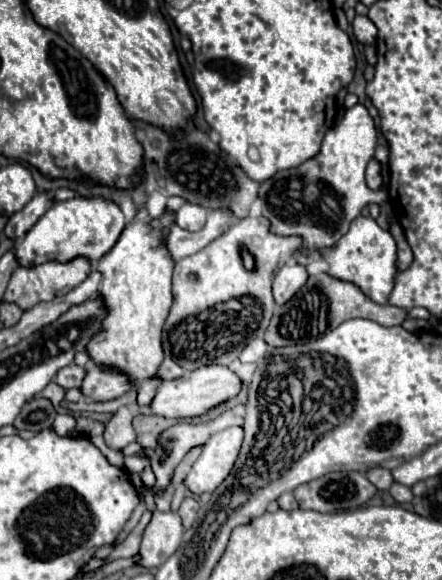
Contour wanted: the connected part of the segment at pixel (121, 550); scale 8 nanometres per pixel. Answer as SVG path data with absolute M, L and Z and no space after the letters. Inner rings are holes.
M145 510L143 512L143 516L141 516L141 522L137 524L137 528L133 528L133 532L107 556L107 562L111 562L111 560L117 560L117 558L129 558L129 556L133 556L133 554L137 554L137 550L139 550L139 546L141 546L141 536L143 536L143 530L145 530L145 526L149 524L149 520L151 520L151 512L149 510Z

